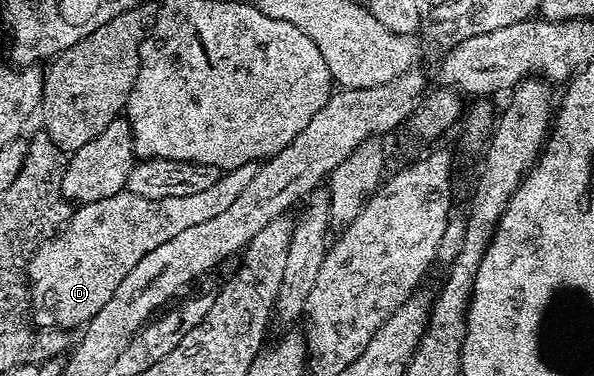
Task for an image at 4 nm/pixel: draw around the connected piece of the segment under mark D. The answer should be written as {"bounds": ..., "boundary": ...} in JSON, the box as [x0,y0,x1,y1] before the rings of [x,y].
{"bounds":[28,164,260,330],"boundary":[[[247,164],[238,166],[229,172],[221,172],[218,182],[202,190],[199,194],[189,194],[182,198],[138,198],[138,194],[127,190],[114,194],[114,198],[102,198],[102,202],[90,202],[81,204],[80,216],[72,220],[72,228],[60,236],[60,240],[54,240],[44,245],[39,254],[32,254],[28,260],[28,283],[30,285],[30,320],[33,325],[49,325],[51,328],[56,324],[68,324],[73,330],[79,329],[110,302],[114,290],[122,283],[122,278],[155,250],[162,246],[162,242],[175,238],[182,230],[190,226],[201,224],[210,218],[215,218],[221,212],[231,206],[238,199],[238,194],[250,186],[254,174],[258,174],[260,164]]]}

